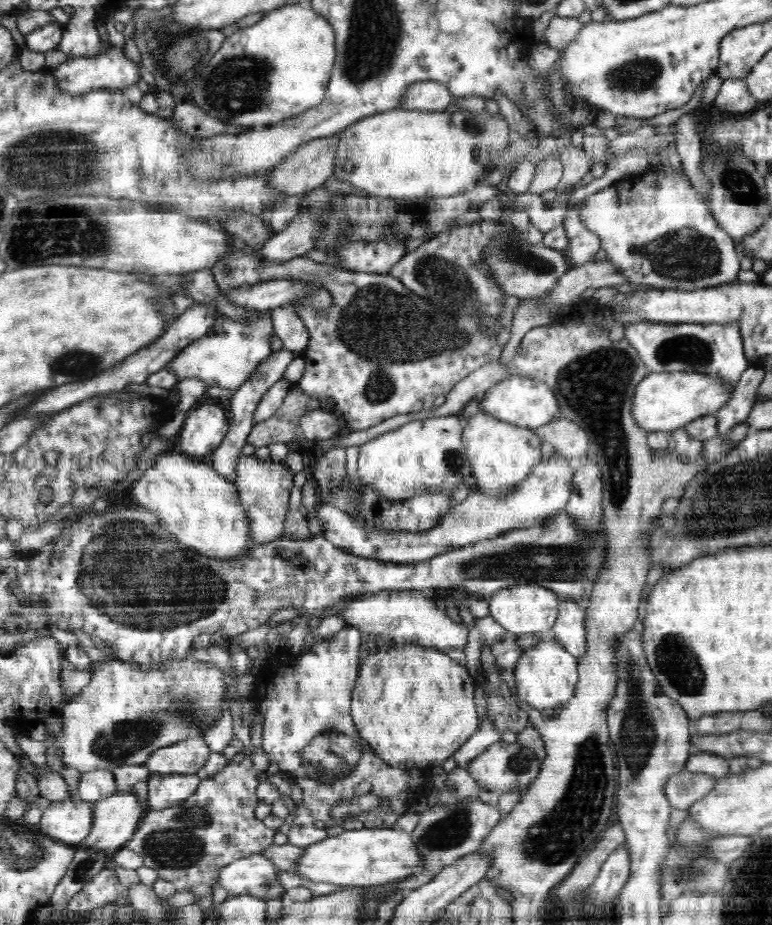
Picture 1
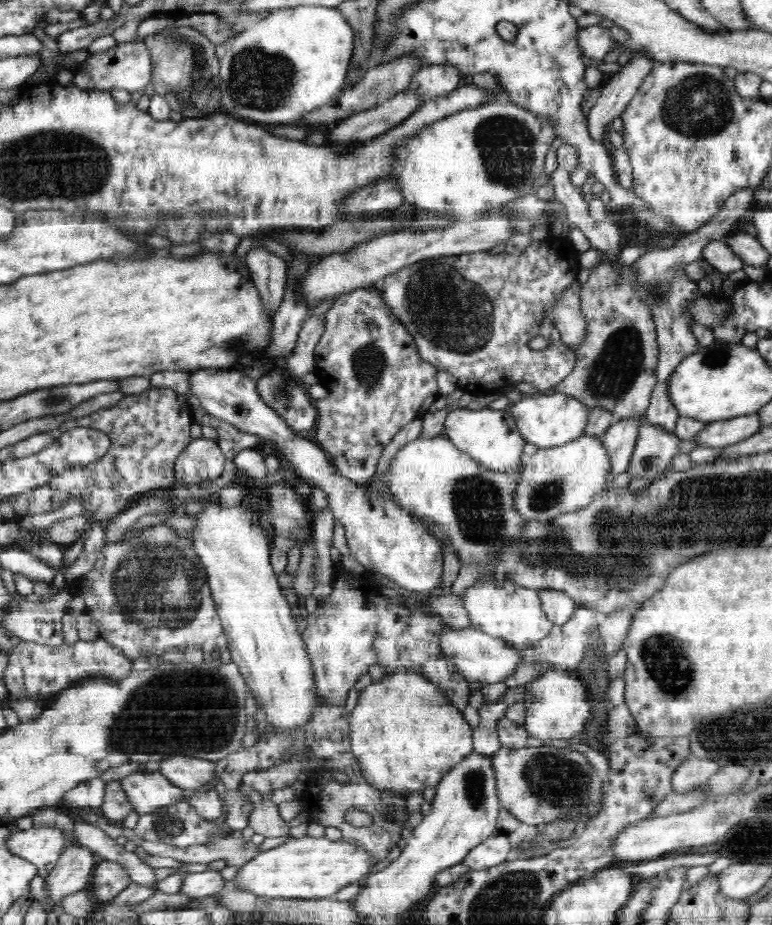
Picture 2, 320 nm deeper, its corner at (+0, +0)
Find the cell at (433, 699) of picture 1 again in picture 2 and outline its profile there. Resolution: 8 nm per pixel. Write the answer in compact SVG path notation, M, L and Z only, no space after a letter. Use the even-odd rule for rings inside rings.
M398 670L394 674L385 675L382 680L372 683L362 692L360 692L359 701L350 713L350 742L352 754L358 759L358 764L362 773L362 777L366 779L368 784L374 786L377 790L394 791L404 797L413 792L424 792L428 786L437 786L437 784L452 770L456 763L461 763L465 756L473 751L473 730L464 719L462 711L450 704L450 700L438 686L430 683L411 670Z

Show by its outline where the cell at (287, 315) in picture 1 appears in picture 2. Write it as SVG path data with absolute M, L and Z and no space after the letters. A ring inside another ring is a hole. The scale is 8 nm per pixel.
M262 246L253 247L245 255L244 266L254 286L260 291L260 302L270 313L270 321L282 302L287 281L287 264L280 256Z

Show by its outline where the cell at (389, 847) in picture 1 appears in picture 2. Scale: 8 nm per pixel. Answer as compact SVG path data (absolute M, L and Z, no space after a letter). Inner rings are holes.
M293 835L288 842L262 851L243 864L237 870L235 888L267 898L333 898L340 888L368 875L374 865L375 860L363 848L357 848L351 842Z

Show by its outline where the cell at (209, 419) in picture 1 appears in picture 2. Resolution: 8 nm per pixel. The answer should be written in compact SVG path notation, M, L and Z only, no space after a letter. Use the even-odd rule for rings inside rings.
M192 439L175 462L174 486L192 486L216 480L222 476L226 461L216 440Z

